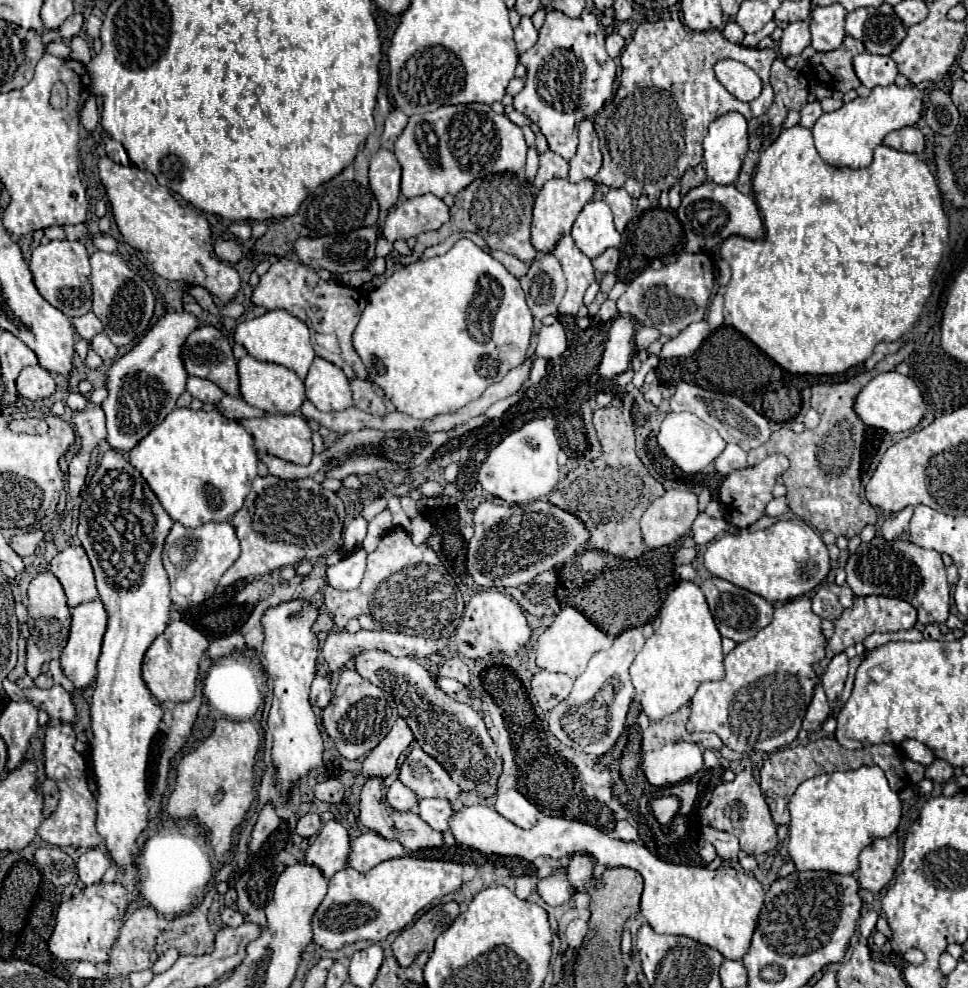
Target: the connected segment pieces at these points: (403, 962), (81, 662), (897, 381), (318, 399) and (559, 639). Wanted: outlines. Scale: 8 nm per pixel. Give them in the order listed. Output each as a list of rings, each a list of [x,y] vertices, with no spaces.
[[[457,902],[439,904],[427,910],[411,928],[405,928],[391,944],[391,950],[399,966],[407,968],[419,952],[431,952],[435,938],[453,924],[457,914],[459,914]]]
[[[95,598],[91,602],[85,602],[85,604],[79,604],[71,610],[71,634],[69,634],[69,642],[61,654],[61,668],[65,672],[65,676],[73,682],[75,688],[83,690],[91,684],[91,680],[95,678],[97,674],[97,658],[101,654],[101,642],[103,642],[103,636],[105,636],[105,630],[107,630],[107,610],[101,602],[101,598]]]
[[[883,372],[877,378],[873,378],[865,390],[861,390],[861,394],[857,396],[857,414],[859,418],[867,424],[867,426],[875,426],[875,428],[883,428],[889,434],[897,434],[897,432],[905,432],[905,430],[913,430],[921,418],[925,416],[925,400],[923,394],[919,390],[919,386],[899,374],[899,372]]]
[[[315,358],[305,378],[305,392],[311,404],[321,412],[347,410],[353,406],[353,392],[345,372],[323,360]]]
[[[565,606],[553,620],[553,624],[537,638],[535,648],[535,662],[541,670],[547,672],[563,672],[571,678],[577,678],[585,668],[591,656],[599,650],[605,650],[613,644],[613,638],[609,638],[605,632],[601,632],[593,622],[589,622],[581,612],[577,612],[571,606]]]

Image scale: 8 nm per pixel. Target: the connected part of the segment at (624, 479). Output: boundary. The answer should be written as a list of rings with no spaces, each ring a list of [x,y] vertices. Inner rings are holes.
[[[599,408],[593,416],[593,424],[603,444],[601,458],[583,468],[571,470],[549,494],[549,502],[573,510],[573,514],[585,520],[591,532],[587,546],[605,550],[619,558],[639,558],[643,554],[643,536],[639,528],[641,516],[655,498],[665,494],[665,488],[635,456],[633,424],[625,420],[619,408]]]

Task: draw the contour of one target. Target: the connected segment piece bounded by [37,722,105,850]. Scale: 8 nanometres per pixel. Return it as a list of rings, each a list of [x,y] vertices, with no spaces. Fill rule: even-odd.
[[[49,722],[47,734],[43,740],[43,758],[45,758],[45,776],[55,780],[59,786],[59,804],[55,812],[41,822],[37,834],[53,846],[75,846],[75,848],[97,848],[105,840],[99,836],[95,828],[95,796],[87,786],[87,766],[85,758],[73,748],[75,746],[75,730],[69,722]]]

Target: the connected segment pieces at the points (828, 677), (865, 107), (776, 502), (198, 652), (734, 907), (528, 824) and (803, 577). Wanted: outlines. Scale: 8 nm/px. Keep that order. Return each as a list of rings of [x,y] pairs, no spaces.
[[[841,652],[841,654],[833,656],[825,674],[821,676],[821,686],[823,686],[829,702],[833,702],[841,696],[843,684],[847,680],[847,664],[849,664],[849,658],[845,656],[845,652]]]
[[[875,86],[867,98],[857,96],[853,102],[843,104],[839,110],[823,114],[813,126],[813,138],[819,156],[835,166],[867,168],[873,162],[873,150],[883,142],[883,138],[905,126],[915,126],[923,112],[925,94],[915,86]]]
[[[785,496],[773,498],[773,500],[767,504],[767,508],[765,508],[765,514],[769,514],[769,516],[783,516],[783,514],[787,514],[787,512],[789,512],[789,500],[787,500]]]
[[[173,620],[161,636],[153,640],[143,658],[143,682],[157,702],[187,702],[193,698],[197,664],[207,650],[207,638],[183,620]]]
[[[637,846],[637,872],[645,880],[641,914],[653,930],[659,934],[693,938],[729,960],[741,960],[745,956],[765,896],[763,886],[753,874],[745,874],[731,866],[707,870],[705,866],[663,862],[645,846]]]
[[[515,788],[511,790],[499,790],[495,800],[495,810],[507,818],[509,822],[517,824],[519,828],[533,828],[539,818],[539,810],[533,802],[529,802],[523,794],[519,794]]]
[[[801,518],[779,520],[777,524],[765,530],[739,530],[737,534],[725,534],[719,540],[713,540],[705,550],[705,568],[739,588],[745,588],[769,602],[785,602],[789,598],[803,596],[819,586],[819,582],[829,574],[829,552],[819,534]]]

